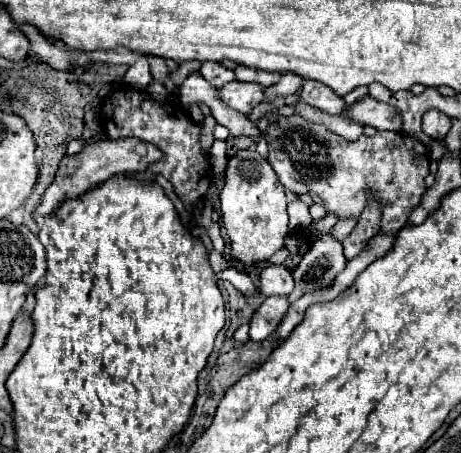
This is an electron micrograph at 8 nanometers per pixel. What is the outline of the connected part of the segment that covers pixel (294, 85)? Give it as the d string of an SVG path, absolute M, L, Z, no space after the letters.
M285 73L285 75L279 79L277 85L273 85L273 87L269 87L269 89L265 91L265 95L267 95L267 99L289 97L289 95L297 93L297 91L301 89L301 85L303 85L303 77L299 77L299 75L295 75L295 73Z

